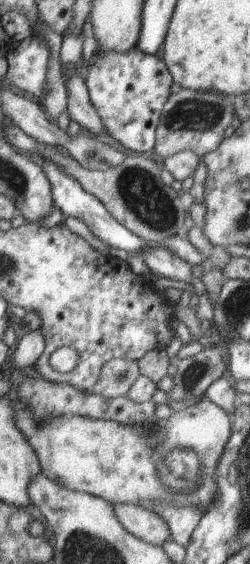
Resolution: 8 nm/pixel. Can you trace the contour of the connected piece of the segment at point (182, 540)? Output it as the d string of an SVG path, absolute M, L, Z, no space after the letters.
M172 502L153 503L152 510L158 513L167 523L174 542L185 548L193 528L196 528L202 511L198 507L176 507Z

